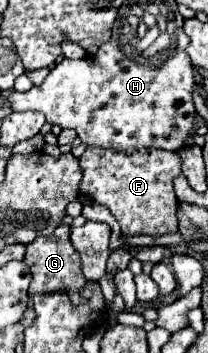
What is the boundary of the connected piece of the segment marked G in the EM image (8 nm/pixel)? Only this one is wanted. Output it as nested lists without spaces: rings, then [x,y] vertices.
[[[60,224],[52,236],[36,238],[36,242],[26,246],[24,262],[32,270],[32,282],[30,282],[30,294],[46,294],[46,292],[68,292],[72,298],[72,304],[80,304],[78,290],[84,286],[86,278],[82,276],[80,268],[80,256],[76,256],[76,250],[72,250],[70,242],[70,228]]]

